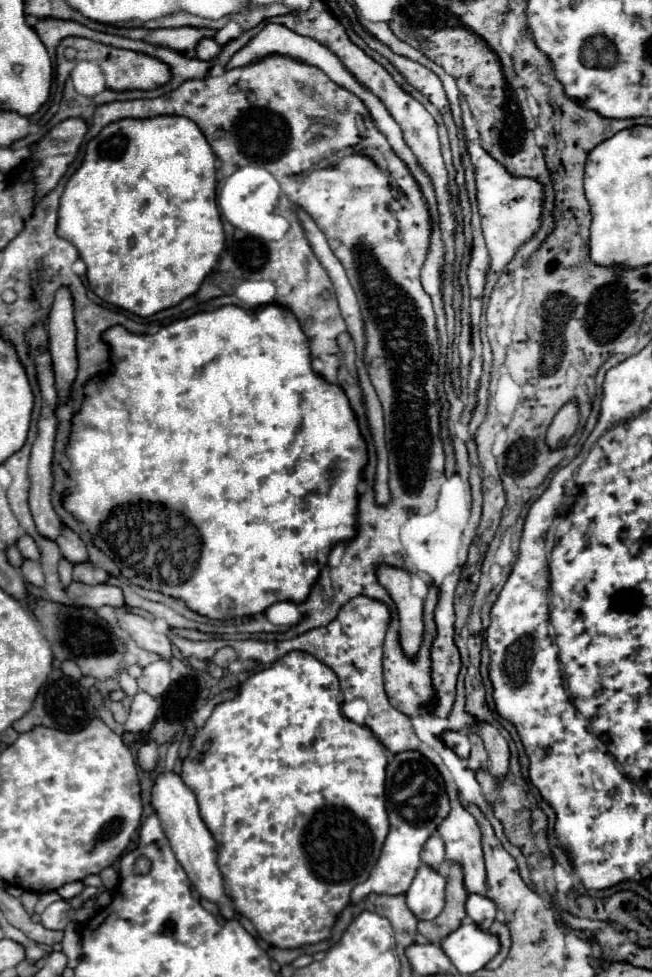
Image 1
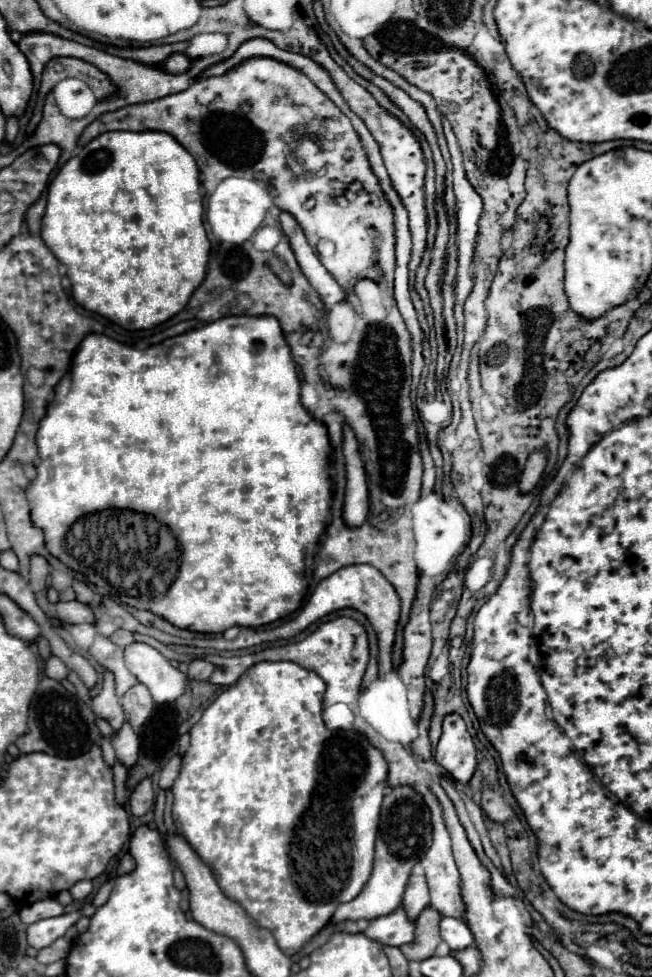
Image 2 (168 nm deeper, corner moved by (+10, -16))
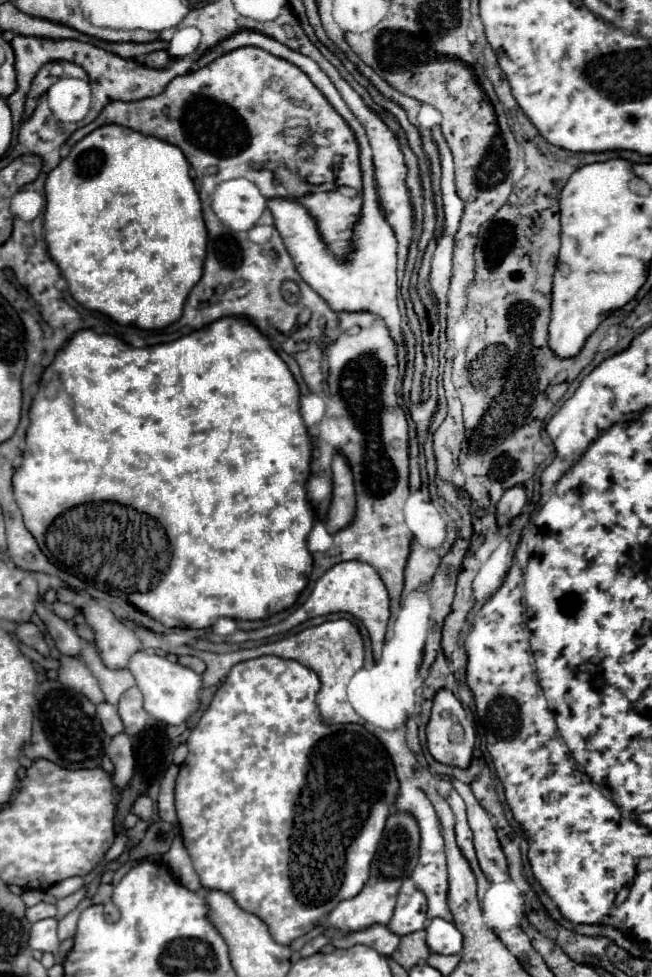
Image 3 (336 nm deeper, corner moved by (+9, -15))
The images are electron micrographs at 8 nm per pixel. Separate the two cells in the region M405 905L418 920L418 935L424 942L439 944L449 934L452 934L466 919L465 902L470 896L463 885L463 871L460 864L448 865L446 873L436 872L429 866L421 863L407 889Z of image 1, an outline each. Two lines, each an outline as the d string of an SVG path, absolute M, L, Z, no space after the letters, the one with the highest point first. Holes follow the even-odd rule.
M421 863L407 889L405 905L418 921L434 920L445 904L446 875Z
M460 864L448 865L445 873L445 904L434 920L418 921L418 935L424 942L439 944L452 934L466 919L465 902L470 896L463 885L463 871Z

